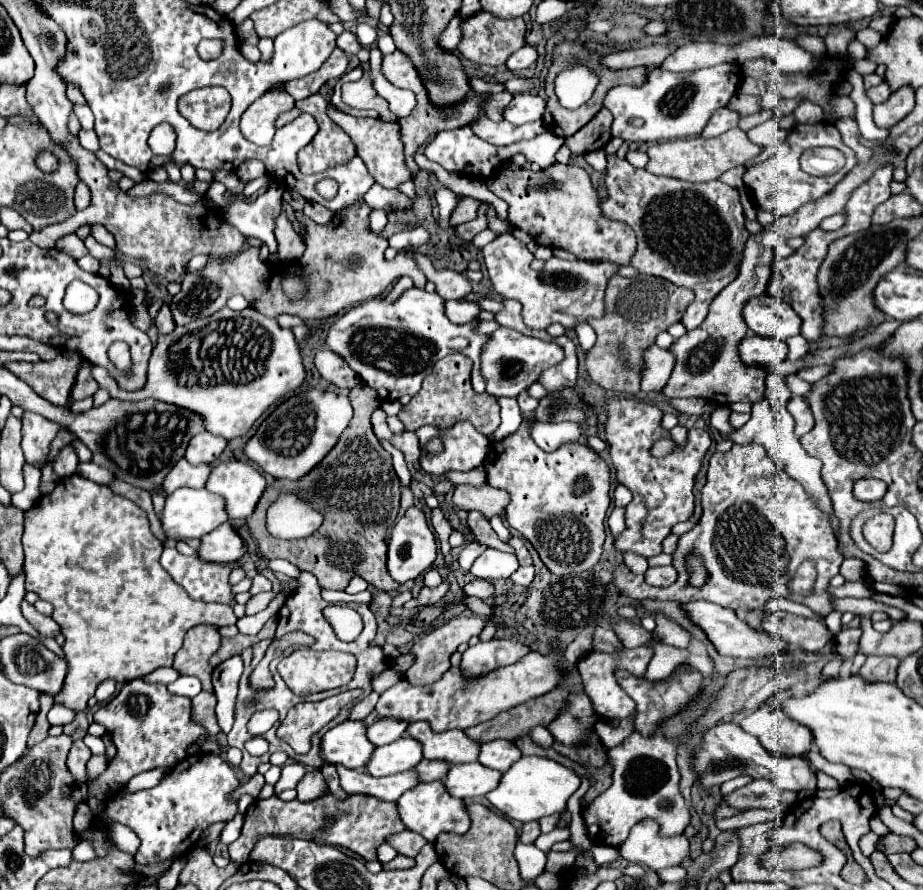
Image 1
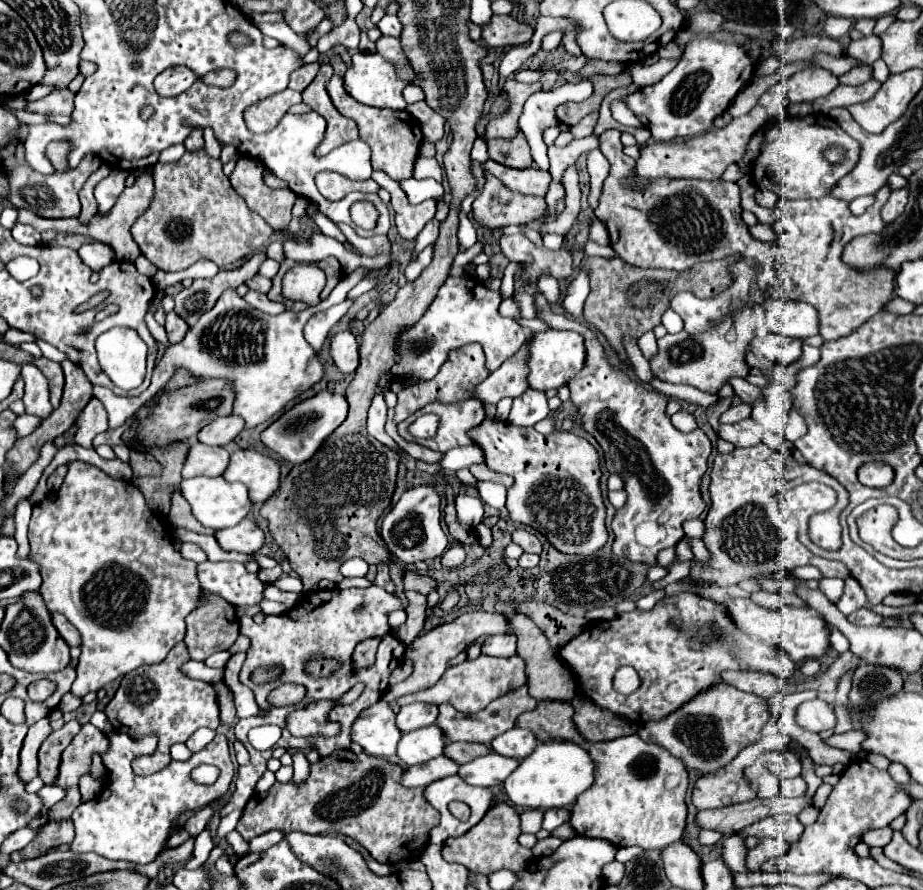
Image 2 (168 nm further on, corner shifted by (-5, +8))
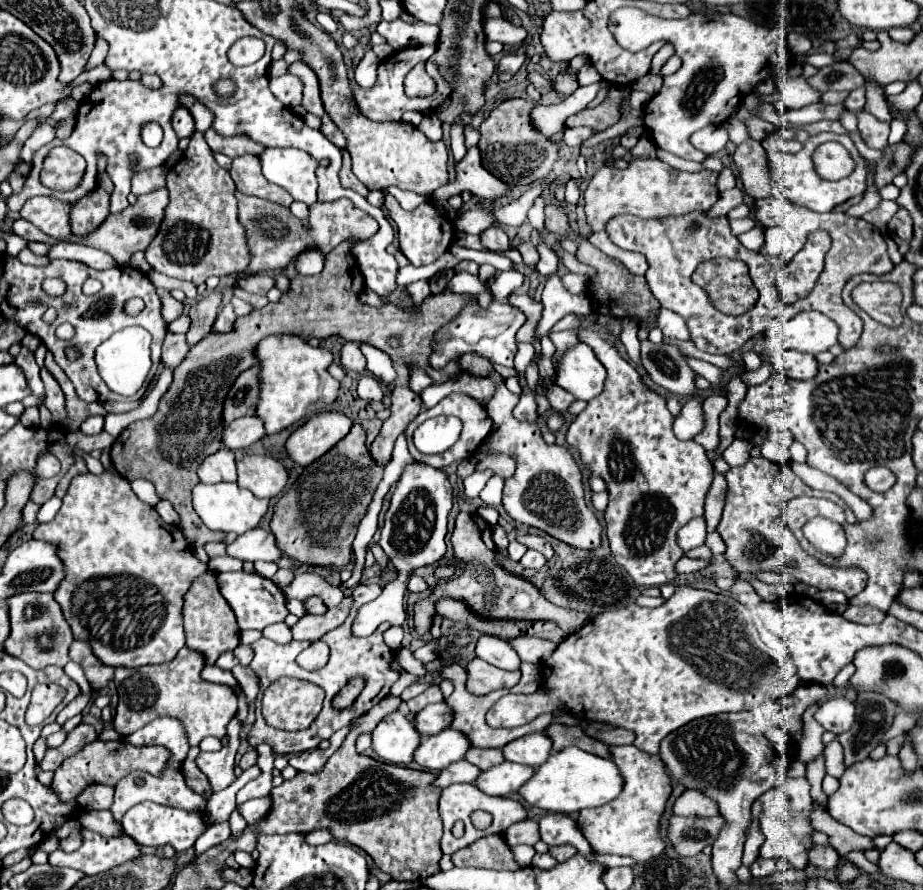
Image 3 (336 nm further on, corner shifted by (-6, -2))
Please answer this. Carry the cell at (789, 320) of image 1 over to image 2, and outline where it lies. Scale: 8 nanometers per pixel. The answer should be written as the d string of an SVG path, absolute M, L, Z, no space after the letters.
M769 300L767 304L761 304L757 308L769 316L769 328L777 334L801 340L819 334L819 316L811 304L795 300Z

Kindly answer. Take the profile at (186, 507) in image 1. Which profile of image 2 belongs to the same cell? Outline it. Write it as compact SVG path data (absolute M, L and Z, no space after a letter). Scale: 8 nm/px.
M197 476L181 482L181 494L193 508L193 516L207 528L227 528L239 524L251 510L251 500L249 500L249 490L241 482L227 482L223 476L217 478L207 478L207 476Z

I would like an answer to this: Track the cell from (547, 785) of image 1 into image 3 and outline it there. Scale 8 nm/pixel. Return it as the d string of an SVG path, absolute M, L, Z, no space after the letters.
M564 748L562 752L550 754L550 758L534 770L534 776L520 786L518 794L536 808L548 810L548 812L580 812L584 808L596 808L610 800L614 800L622 790L622 776L618 774L618 768L606 760L598 758L594 754L588 754L580 748Z

